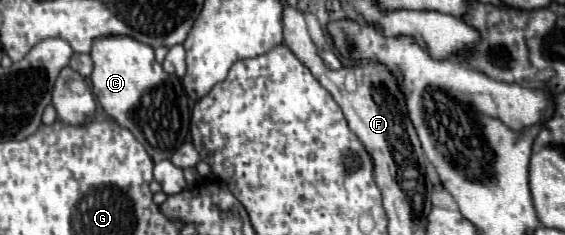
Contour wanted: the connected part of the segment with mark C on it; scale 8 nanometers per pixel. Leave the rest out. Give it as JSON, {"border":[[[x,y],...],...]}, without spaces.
{"border":[[[102,38],[96,40],[92,46],[92,92],[98,98],[104,112],[114,118],[120,126],[128,128],[138,142],[144,144],[150,158],[154,162],[172,158],[172,154],[184,144],[188,132],[190,132],[190,104],[188,96],[182,88],[182,82],[176,76],[170,76],[162,70],[162,66],[154,60],[154,50],[150,46],[144,46],[142,42],[136,42],[134,38]]]}

